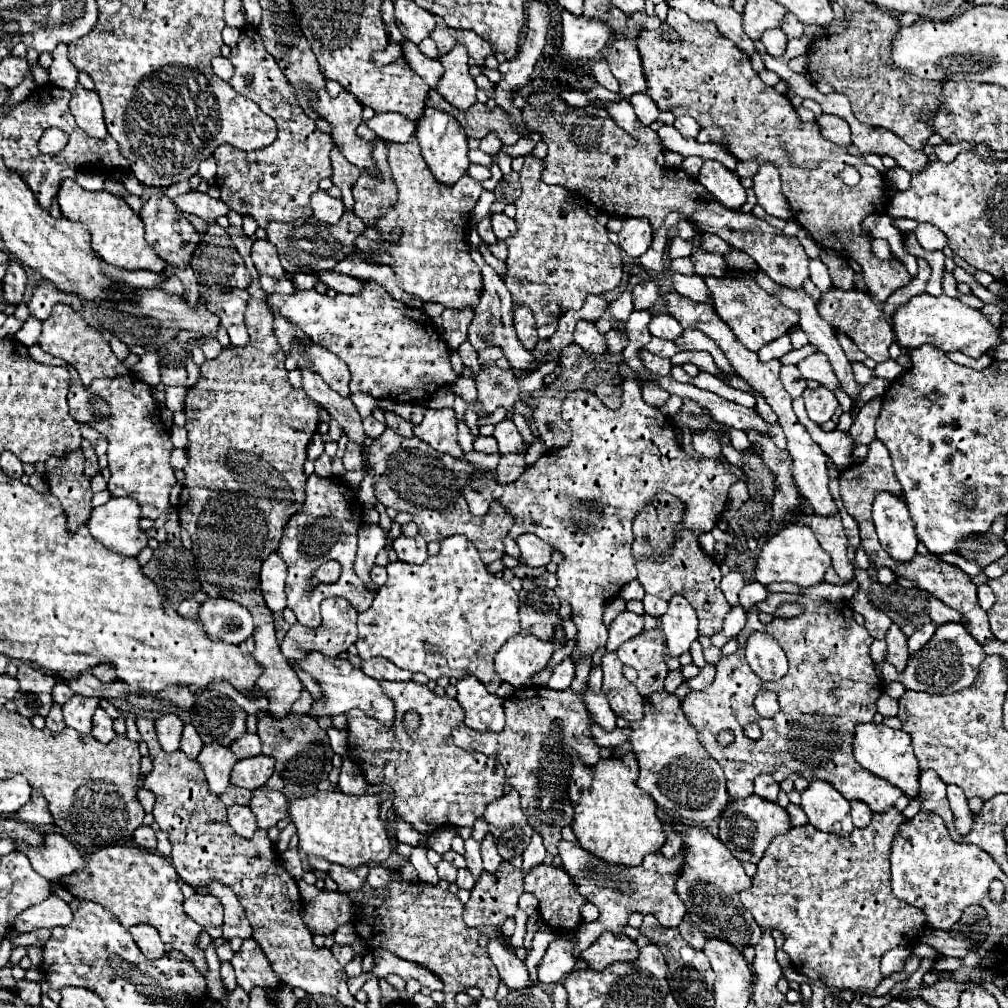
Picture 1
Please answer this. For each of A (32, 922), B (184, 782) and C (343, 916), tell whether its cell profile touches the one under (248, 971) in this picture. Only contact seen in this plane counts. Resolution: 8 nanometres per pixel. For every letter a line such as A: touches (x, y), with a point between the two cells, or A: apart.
A: apart
B: touches (268, 959)
C: apart

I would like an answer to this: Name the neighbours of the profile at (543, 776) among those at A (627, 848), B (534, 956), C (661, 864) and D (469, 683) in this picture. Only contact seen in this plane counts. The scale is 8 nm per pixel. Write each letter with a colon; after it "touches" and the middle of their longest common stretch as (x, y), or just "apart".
A: touches (569, 776)
B: apart
C: touches (556, 845)
D: touches (490, 730)

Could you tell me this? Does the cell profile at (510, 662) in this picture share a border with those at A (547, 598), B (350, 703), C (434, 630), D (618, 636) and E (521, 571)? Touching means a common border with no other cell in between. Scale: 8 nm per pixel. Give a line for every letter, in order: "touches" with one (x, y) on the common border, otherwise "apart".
A: touches (535, 636)
B: apart
C: touches (494, 657)
D: apart
E: apart

